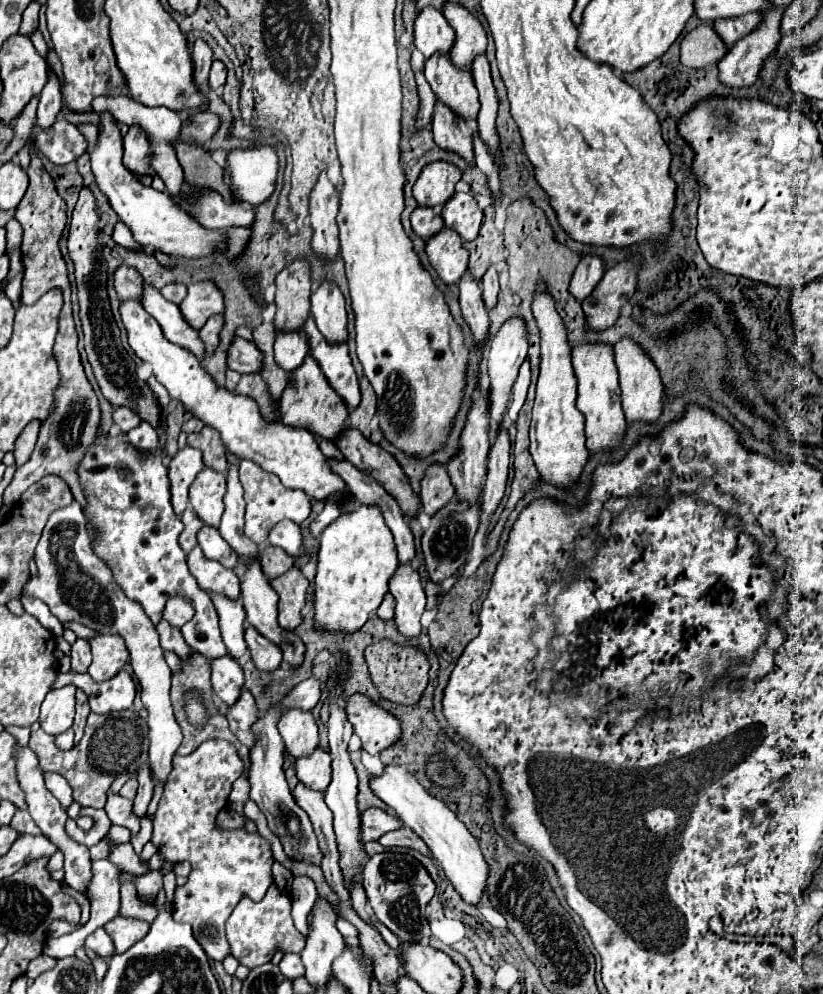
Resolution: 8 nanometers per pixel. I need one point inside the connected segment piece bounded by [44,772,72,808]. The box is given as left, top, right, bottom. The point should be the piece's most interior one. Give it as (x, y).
(55, 783)

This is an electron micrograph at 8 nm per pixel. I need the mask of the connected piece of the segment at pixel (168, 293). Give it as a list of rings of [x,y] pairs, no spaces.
[[[168,284],[162,290],[162,296],[174,304],[180,304],[186,298],[186,286],[184,284]]]

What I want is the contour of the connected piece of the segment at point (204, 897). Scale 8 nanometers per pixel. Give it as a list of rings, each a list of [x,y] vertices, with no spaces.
[[[208,740],[196,748],[196,752],[188,756],[174,756],[172,772],[168,774],[164,794],[160,798],[158,810],[154,814],[154,834],[152,842],[156,848],[166,856],[168,862],[180,862],[188,860],[192,864],[192,872],[188,876],[188,882],[174,892],[174,920],[176,922],[188,922],[192,926],[192,932],[198,940],[198,944],[204,948],[204,952],[212,960],[224,960],[228,956],[228,940],[224,936],[224,924],[240,898],[246,894],[252,900],[262,900],[268,886],[272,884],[272,852],[270,844],[260,834],[250,834],[244,828],[240,830],[216,830],[216,814],[226,806],[232,782],[242,774],[242,760],[236,754],[236,748],[224,740]]]

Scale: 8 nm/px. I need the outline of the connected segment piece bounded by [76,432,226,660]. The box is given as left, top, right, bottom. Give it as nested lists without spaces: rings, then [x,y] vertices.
[[[104,432],[96,434],[76,470],[86,498],[84,516],[90,528],[92,550],[112,570],[114,580],[126,596],[142,604],[154,624],[160,622],[164,604],[170,598],[180,596],[192,602],[196,614],[181,632],[190,648],[196,648],[212,660],[224,656],[226,648],[212,598],[196,584],[194,576],[190,576],[186,552],[178,544],[184,524],[170,504],[170,480],[164,458],[166,450],[162,448],[154,452],[134,448],[124,432],[116,436]]]

